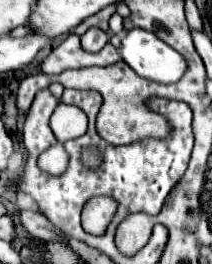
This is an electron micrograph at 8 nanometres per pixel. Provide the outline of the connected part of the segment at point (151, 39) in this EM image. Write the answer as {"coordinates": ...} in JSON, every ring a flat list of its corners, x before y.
{"coordinates":[[127,29,119,53,137,75,155,83,175,83,187,67,175,49,145,29]]}

